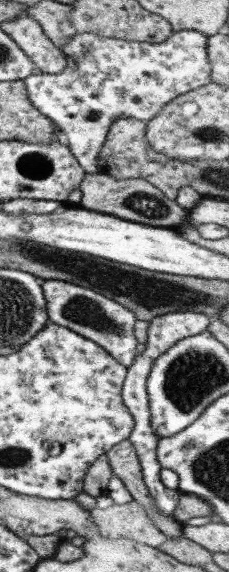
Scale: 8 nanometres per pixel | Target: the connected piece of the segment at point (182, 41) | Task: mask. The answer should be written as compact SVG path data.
M192 30L174 31L157 44L117 40L96 36L92 32L75 32L64 47L58 47L65 57L65 67L56 74L30 75L23 79L30 104L48 118L61 133L72 156L85 174L96 174L98 152L110 124L118 119L147 122L156 117L160 108L174 97L210 83L210 64L207 62L206 36Z

